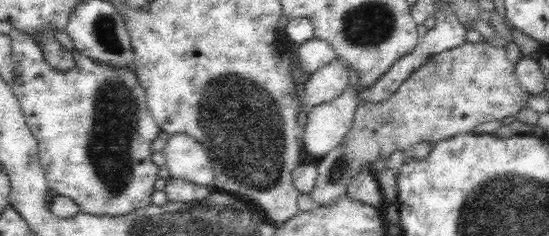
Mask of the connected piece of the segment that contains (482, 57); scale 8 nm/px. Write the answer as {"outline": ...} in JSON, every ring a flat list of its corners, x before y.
{"outline":[[487,41,465,42,459,47,433,55,425,65,413,71,401,87,389,99,381,103,361,101,353,115,351,129,343,141,329,153,316,160,317,177,310,191,314,205,322,206,334,202,348,190,351,180,363,166,371,166,379,157,387,158,395,150,410,155,412,147,426,141,435,142,464,133,473,133,475,127,486,121,501,121,504,117,516,115,526,105,528,93,522,88,514,72,515,65,507,59,505,47,493,46]]}

